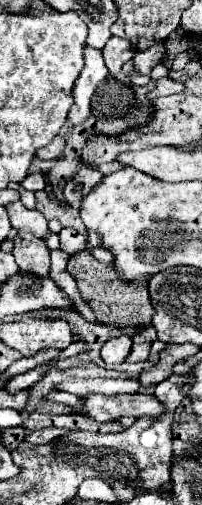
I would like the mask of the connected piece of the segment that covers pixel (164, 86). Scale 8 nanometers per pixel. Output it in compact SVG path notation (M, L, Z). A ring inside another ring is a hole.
M162 77L146 97L150 97L150 99L160 97L160 95L166 97L166 95L172 95L172 93L180 93L180 89L184 89L184 83L176 83L170 77Z

